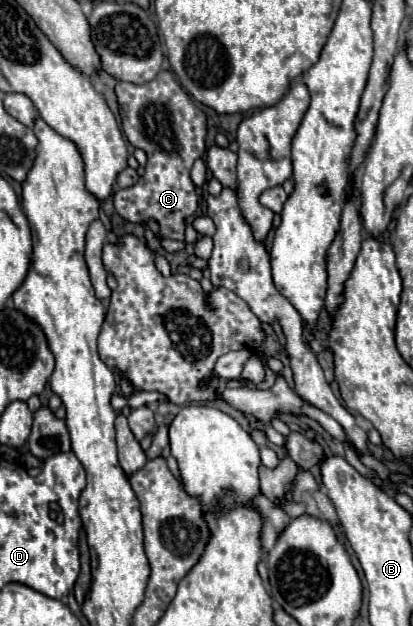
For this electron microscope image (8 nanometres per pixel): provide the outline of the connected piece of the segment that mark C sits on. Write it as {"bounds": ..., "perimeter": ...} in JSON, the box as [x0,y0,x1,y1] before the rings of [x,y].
{"bounds":[114,71,206,241],"perimeter":[[[160,71],[154,81],[148,81],[144,85],[134,83],[116,83],[116,97],[118,97],[118,111],[122,117],[122,129],[128,141],[134,147],[140,147],[148,155],[146,173],[140,177],[140,181],[127,189],[118,189],[114,193],[114,207],[120,217],[134,225],[146,225],[150,219],[158,221],[160,233],[168,239],[182,241],[185,235],[186,219],[194,215],[198,209],[199,197],[194,189],[194,183],[190,181],[190,169],[196,159],[204,157],[206,153],[206,115],[202,109],[198,109],[186,91],[180,87],[180,83],[174,79],[172,71]]]}

